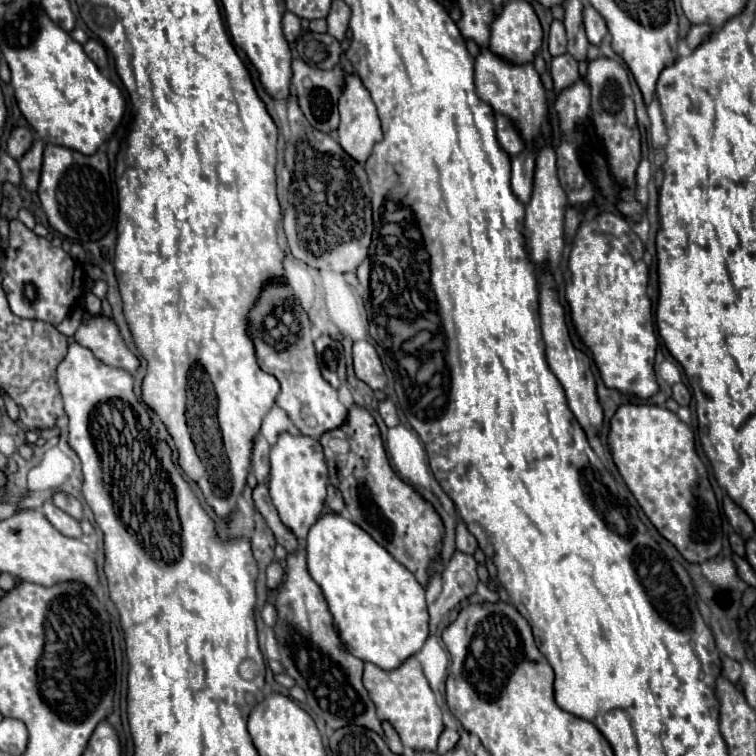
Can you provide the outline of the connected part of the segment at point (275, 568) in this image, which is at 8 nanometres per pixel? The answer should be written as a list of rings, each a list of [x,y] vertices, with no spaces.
[[[271,562],[267,568],[267,588],[273,590],[283,582],[283,568],[279,566],[279,562]]]

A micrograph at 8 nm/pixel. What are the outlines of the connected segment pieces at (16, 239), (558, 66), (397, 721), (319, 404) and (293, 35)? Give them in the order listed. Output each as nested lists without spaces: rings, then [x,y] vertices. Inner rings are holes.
[[[11,220],[9,228],[9,248],[5,252],[7,276],[3,280],[3,290],[11,310],[21,318],[43,320],[59,326],[71,312],[73,304],[83,296],[77,262],[63,248],[53,246],[47,238],[41,238],[29,230],[21,220]]]
[[[557,56],[551,62],[551,78],[553,78],[553,88],[559,94],[561,90],[573,86],[573,82],[577,82],[579,74],[577,74],[577,62],[569,56]]]
[[[409,656],[399,668],[395,670],[381,670],[379,666],[373,666],[371,662],[365,662],[363,668],[363,686],[369,692],[369,698],[373,700],[377,708],[377,716],[381,722],[389,722],[395,732],[399,734],[403,746],[413,750],[435,750],[439,734],[443,732],[443,720],[441,720],[441,708],[437,706],[435,694],[429,688],[421,664],[415,656]]]
[[[275,278],[263,286],[255,306],[247,314],[247,334],[253,340],[259,368],[273,374],[281,384],[277,406],[287,412],[289,420],[301,434],[319,438],[323,432],[345,422],[347,408],[339,402],[337,390],[333,390],[333,386],[329,386],[329,382],[321,376],[311,338],[311,322],[287,282],[283,284]]]
[[[287,12],[283,16],[283,32],[285,32],[287,42],[295,42],[299,38],[299,34],[301,34],[301,20],[295,14]]]

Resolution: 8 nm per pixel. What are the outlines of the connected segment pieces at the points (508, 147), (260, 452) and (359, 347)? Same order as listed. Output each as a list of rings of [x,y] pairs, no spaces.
[[[505,116],[495,118],[495,124],[497,124],[497,140],[499,140],[499,146],[501,146],[511,158],[517,156],[521,150],[525,150],[525,142],[521,140],[519,132],[515,130],[515,126],[513,126]]]
[[[263,434],[255,436],[253,452],[251,452],[251,470],[257,478],[257,482],[269,480],[269,444],[263,438]]]
[[[367,340],[353,344],[353,368],[355,368],[355,376],[359,380],[363,380],[369,388],[373,388],[373,390],[385,388],[383,364],[381,364],[375,348]]]

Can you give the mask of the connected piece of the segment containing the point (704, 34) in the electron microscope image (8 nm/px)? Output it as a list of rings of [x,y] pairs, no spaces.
[[[708,24],[693,25],[686,36],[686,42],[691,48],[699,46],[713,32]]]

